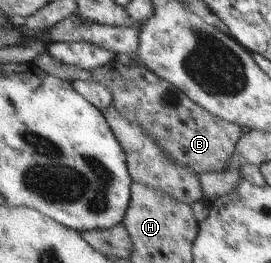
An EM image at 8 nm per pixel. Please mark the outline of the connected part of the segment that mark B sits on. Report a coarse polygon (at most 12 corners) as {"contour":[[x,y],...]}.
{"contour":[[42,52],[60,80],[96,82],[180,166],[228,172],[244,128],[144,66],[94,70]]}

